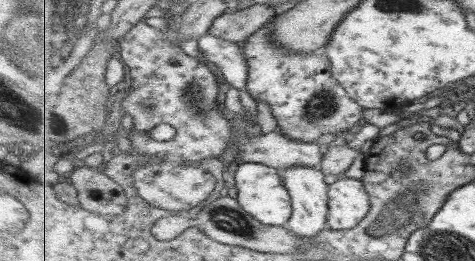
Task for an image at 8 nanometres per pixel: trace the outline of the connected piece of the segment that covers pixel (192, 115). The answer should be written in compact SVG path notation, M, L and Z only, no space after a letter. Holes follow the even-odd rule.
M144 20L120 37L119 47L132 79L131 87L128 86L129 94L121 102L121 107L132 117L134 127L129 131L131 148L127 153L156 159L155 163L134 172L140 197L171 214L187 214L206 203L216 189L216 179L210 171L189 163L220 157L234 140L232 123L224 113L218 112L222 111L218 103L218 77L212 69L206 68L208 65L204 59L198 61L196 57L186 55L182 47L166 38L164 30L151 27ZM172 63L176 63L174 67ZM146 100L149 101L148 106L144 105ZM146 107L149 107L148 111ZM160 123L168 123L175 128L176 134L169 141L152 139L150 133Z

